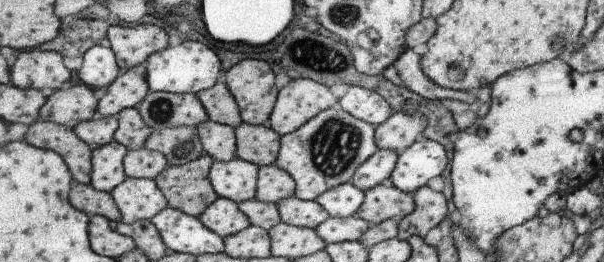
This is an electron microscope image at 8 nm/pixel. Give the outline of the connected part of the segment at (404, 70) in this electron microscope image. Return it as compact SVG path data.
M410 47L401 58L395 63L395 68L403 82L403 85L413 94L426 101L458 100L464 104L475 105L477 98L475 92L460 91L441 88L439 85L430 82L420 69L420 56L417 49Z

